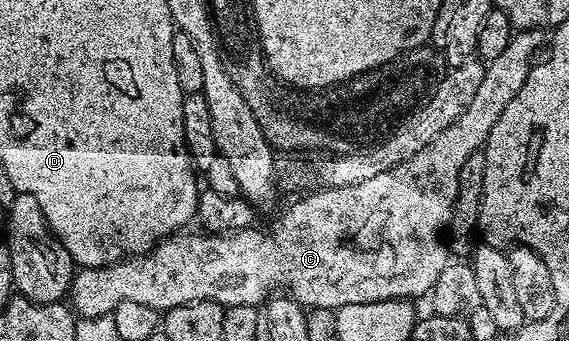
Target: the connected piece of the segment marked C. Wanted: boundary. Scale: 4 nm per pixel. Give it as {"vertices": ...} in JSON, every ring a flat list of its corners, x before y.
{"vertices":[[517,30,507,49,487,63,483,84,479,84,475,100,467,104,467,112,463,112,451,128,443,128,443,132,439,132,423,152,415,152,411,160,395,164,395,168,379,172,379,176,371,180,347,184,347,188,313,190,306,198,291,203,270,224,269,230,257,230,258,227,252,225,228,234,185,232,158,242,148,254,137,254,110,266,78,269,68,293,68,297,73,298,72,309,84,319,112,315,123,300,136,300,158,312,199,300,211,300,224,307,235,304,260,307,274,292,285,291,288,297,306,308,314,306,336,311,347,304,367,304,392,298,417,300,420,294,428,295,443,268,447,268,451,261,446,234,455,196,459,192,459,168,463,168,471,152,484,147,491,128,495,128,495,120,503,116,503,108,507,108,507,104,515,100,519,88,523,88,535,65,533,53,541,46,541,36,541,30]]}

